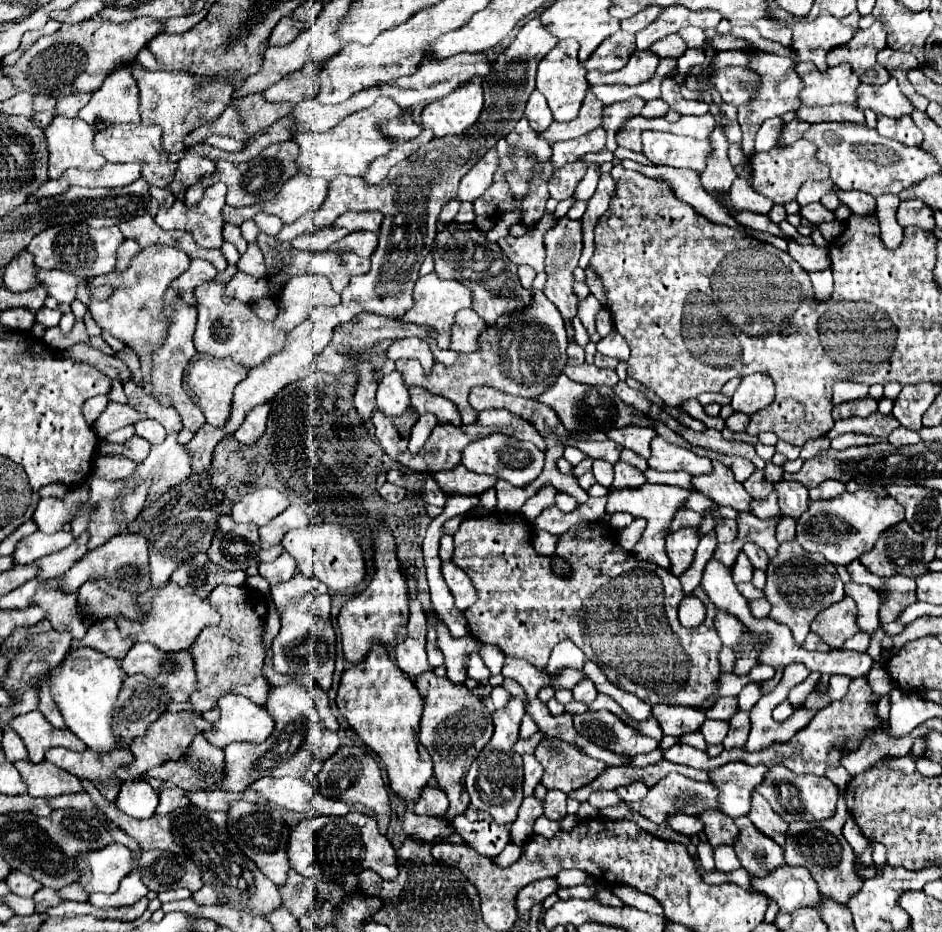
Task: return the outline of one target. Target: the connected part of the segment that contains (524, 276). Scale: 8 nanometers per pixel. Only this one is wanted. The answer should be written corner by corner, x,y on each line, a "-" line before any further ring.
519,266
519,282
521,282
521,286
523,288
531,288
531,284
533,284
533,278
535,278
535,270
533,268
529,268
529,266

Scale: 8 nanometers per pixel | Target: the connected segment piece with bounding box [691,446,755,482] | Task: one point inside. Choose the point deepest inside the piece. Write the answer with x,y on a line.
742,468

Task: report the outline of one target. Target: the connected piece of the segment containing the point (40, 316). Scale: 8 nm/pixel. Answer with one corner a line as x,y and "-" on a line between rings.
43,306
43,310
37,312
37,322
41,322
45,328
53,328
59,324
59,318
61,318
61,312
59,310
51,310
47,306

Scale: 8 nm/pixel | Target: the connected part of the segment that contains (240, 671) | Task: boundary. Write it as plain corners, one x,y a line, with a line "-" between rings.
217,586
207,602
219,612
221,622
217,626
207,626
191,646
195,672
197,672
197,690
189,704
195,712
213,710
217,700
223,694
235,692
247,696
251,702
263,706
269,694
269,684
263,676
265,646
261,636
265,634
265,616
267,606
263,594
249,586

